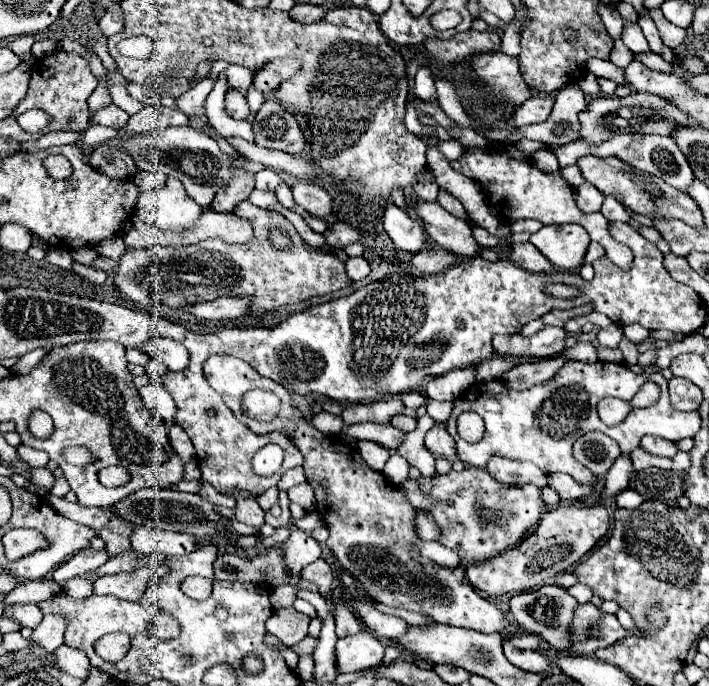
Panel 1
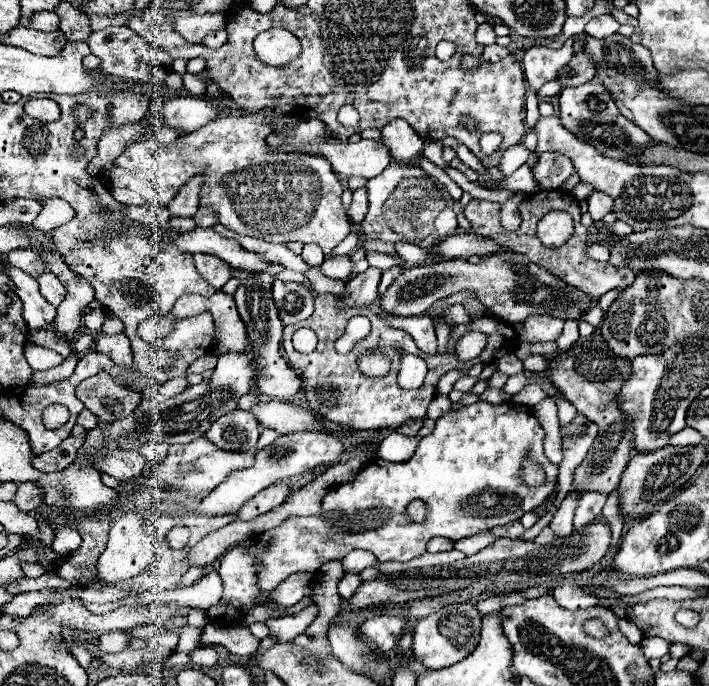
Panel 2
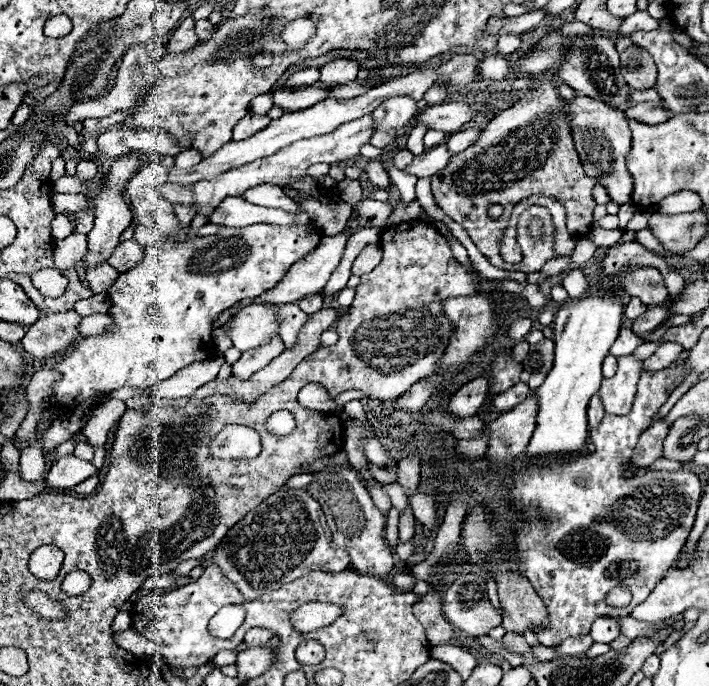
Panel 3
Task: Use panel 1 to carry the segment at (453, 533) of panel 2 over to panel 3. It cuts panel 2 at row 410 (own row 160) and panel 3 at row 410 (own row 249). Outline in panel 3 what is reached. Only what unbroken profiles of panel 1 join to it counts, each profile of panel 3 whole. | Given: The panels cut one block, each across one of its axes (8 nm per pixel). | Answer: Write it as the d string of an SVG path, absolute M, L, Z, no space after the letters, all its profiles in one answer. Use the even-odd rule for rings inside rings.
M620 356L618 360L620 360L618 372L612 378L602 380L600 400L606 414L622 416L628 414L632 408L642 360L636 360L632 356Z

